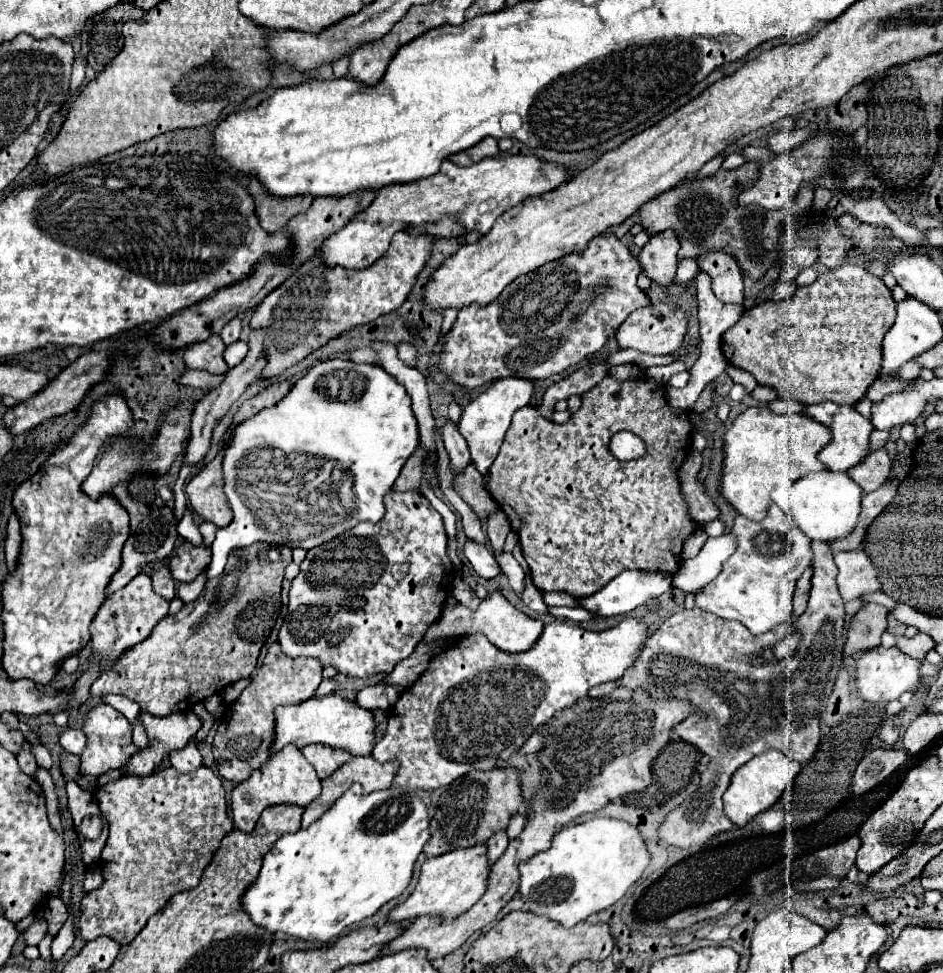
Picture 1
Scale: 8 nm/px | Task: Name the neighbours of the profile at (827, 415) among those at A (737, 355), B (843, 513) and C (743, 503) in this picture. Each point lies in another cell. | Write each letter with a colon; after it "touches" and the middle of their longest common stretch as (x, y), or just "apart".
A: touches (832, 402)
B: touches (836, 471)
C: touches (827, 444)

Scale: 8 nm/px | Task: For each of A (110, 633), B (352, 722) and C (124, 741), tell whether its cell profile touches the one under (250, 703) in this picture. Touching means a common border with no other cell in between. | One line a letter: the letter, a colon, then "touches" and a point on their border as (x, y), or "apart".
A: apart
B: touches (275, 720)
C: apart

